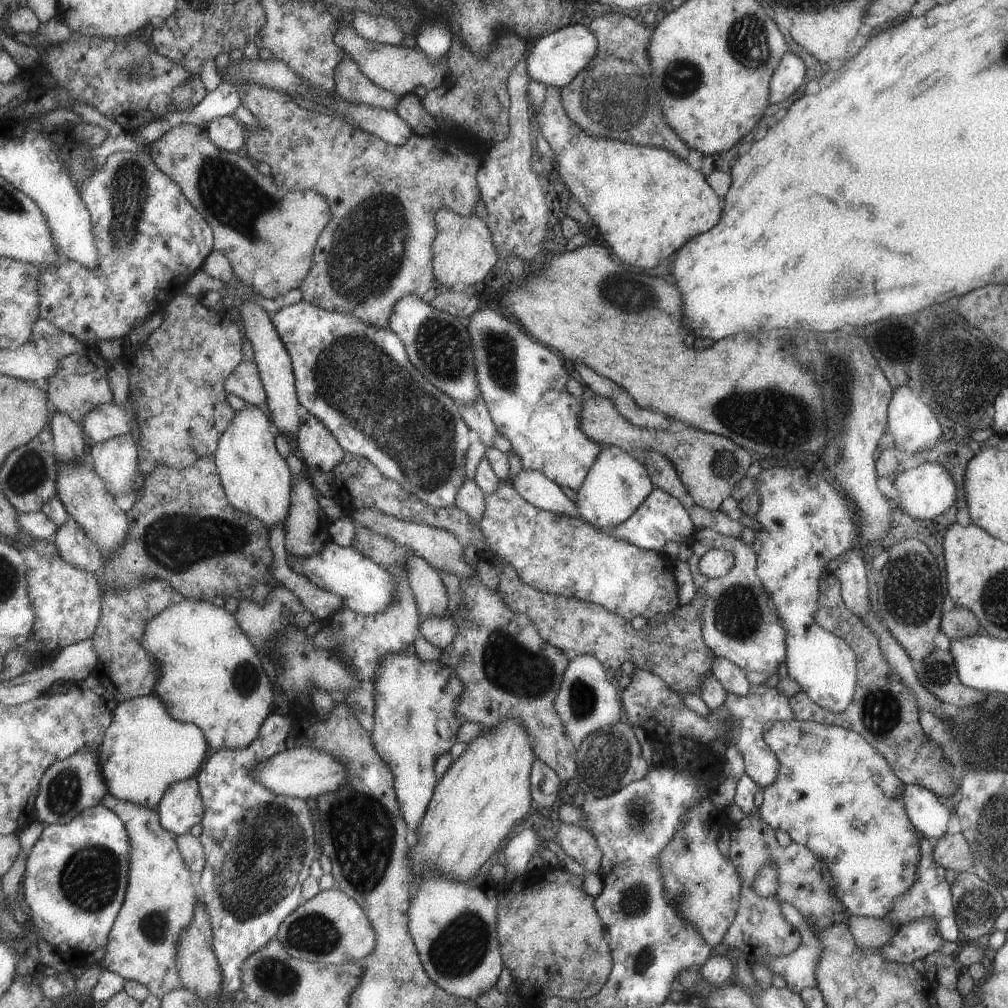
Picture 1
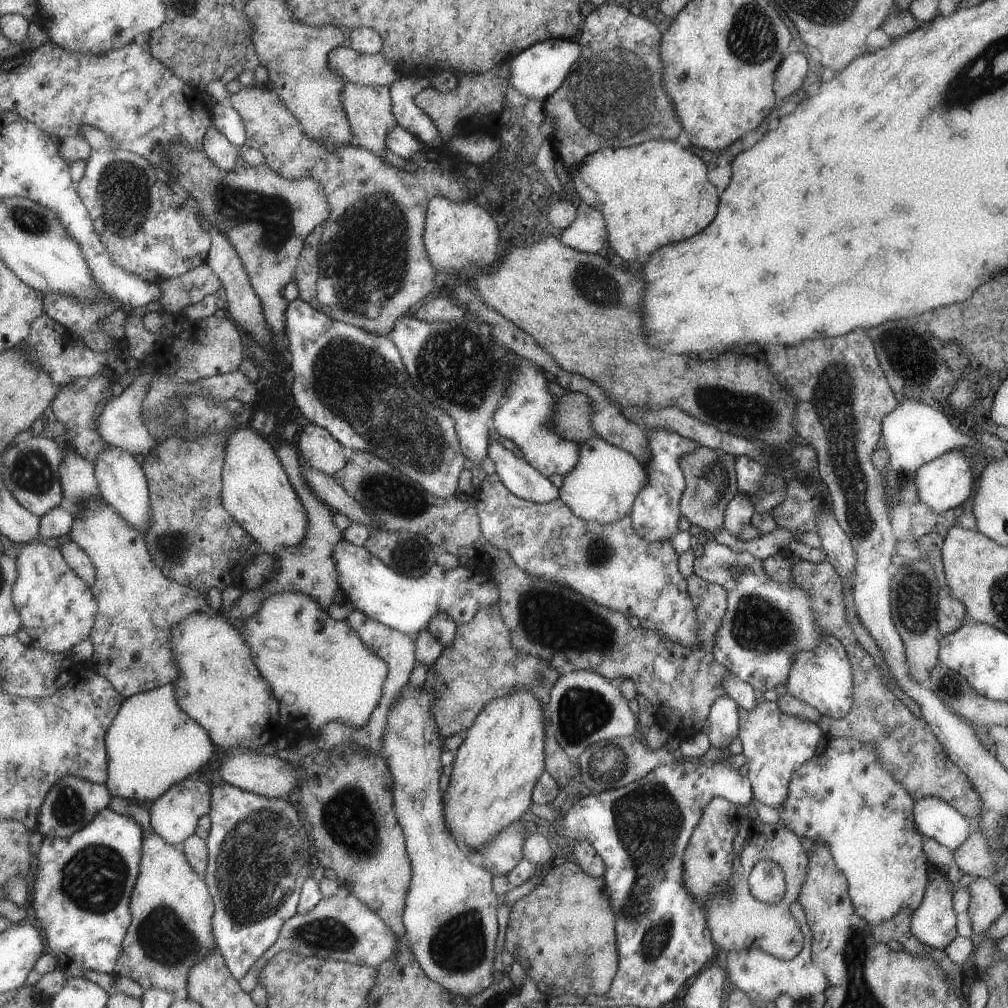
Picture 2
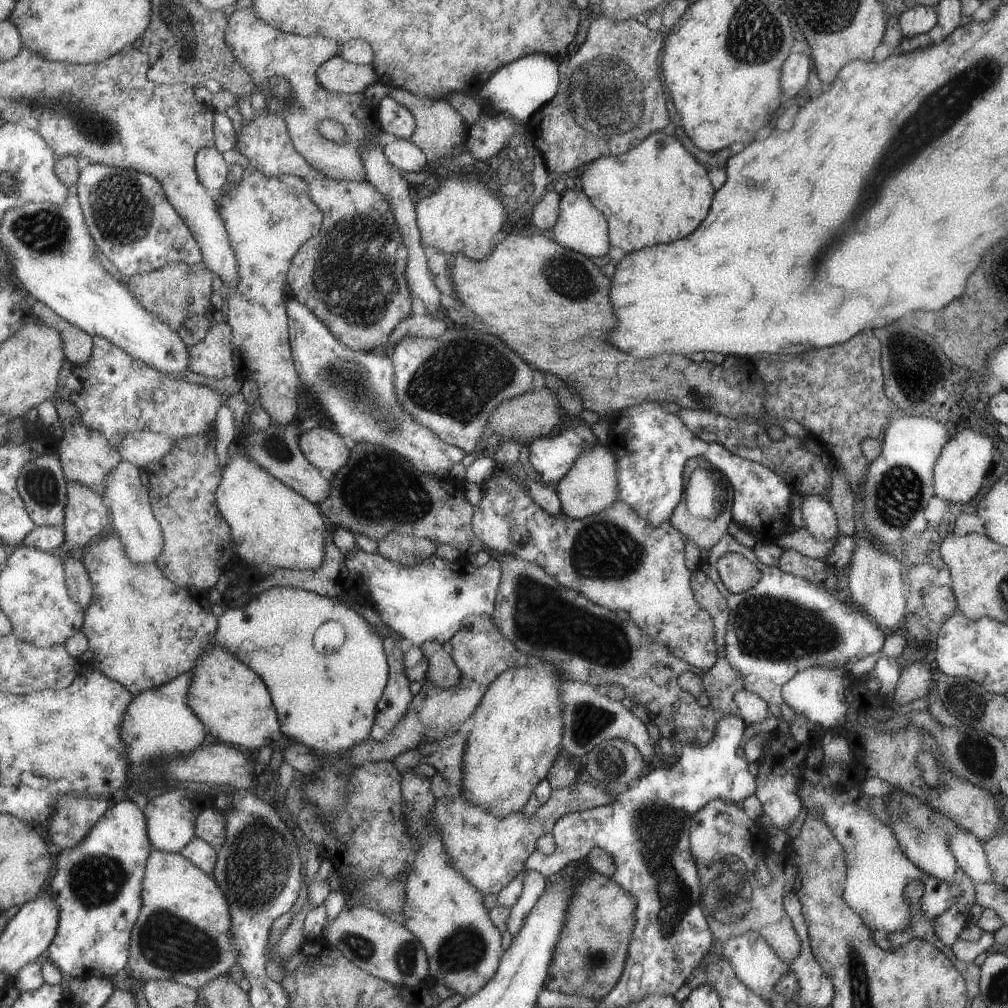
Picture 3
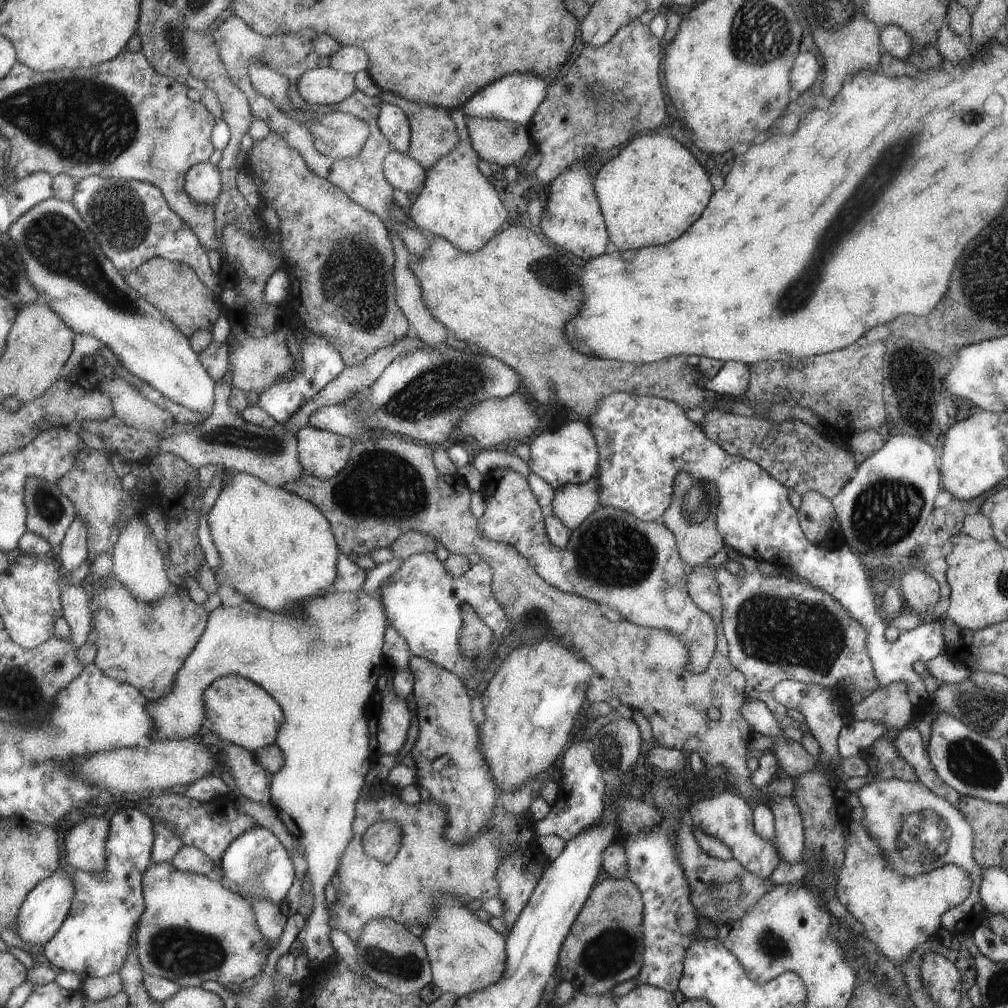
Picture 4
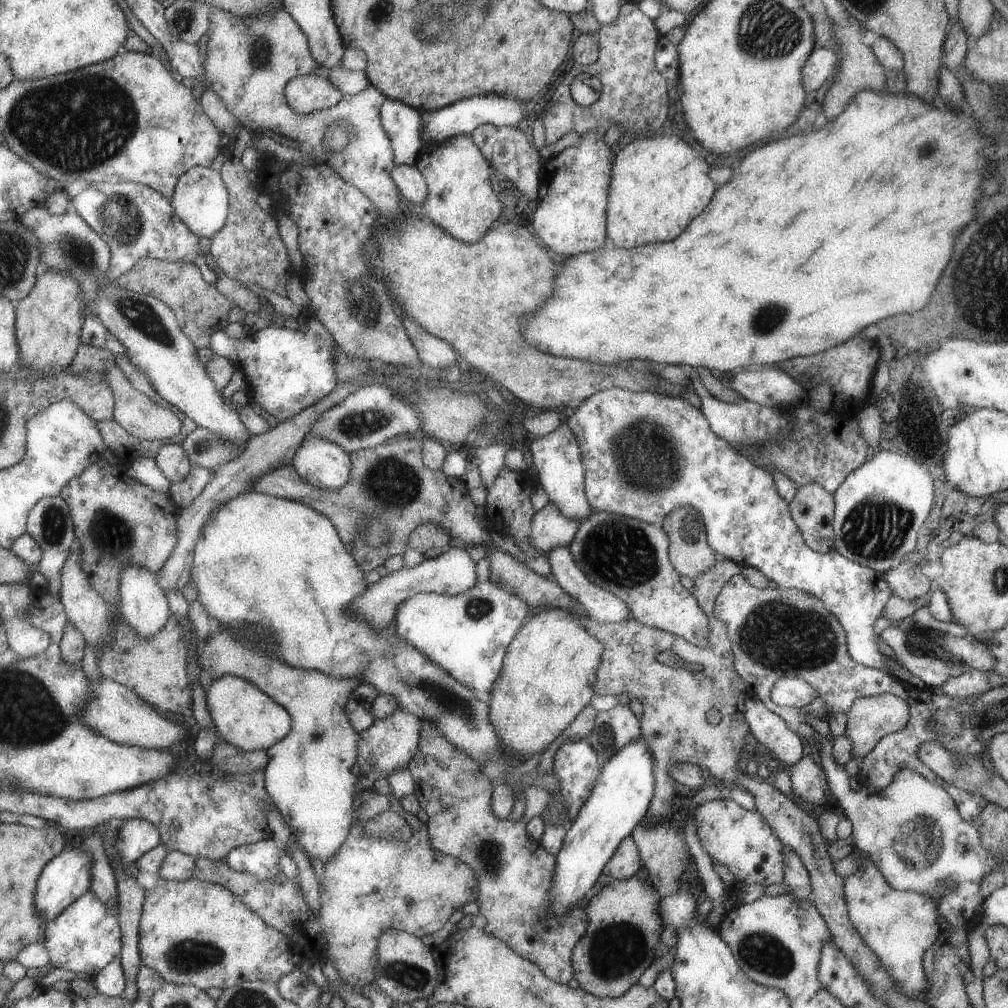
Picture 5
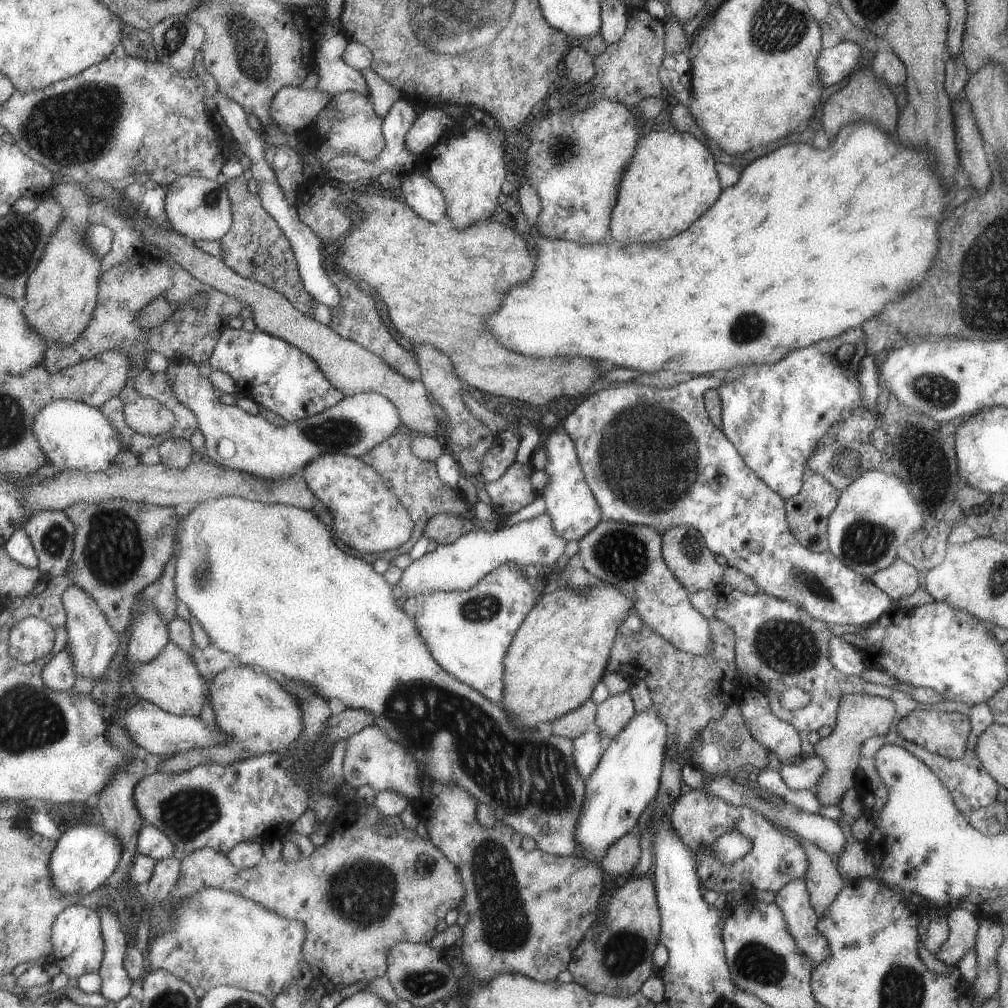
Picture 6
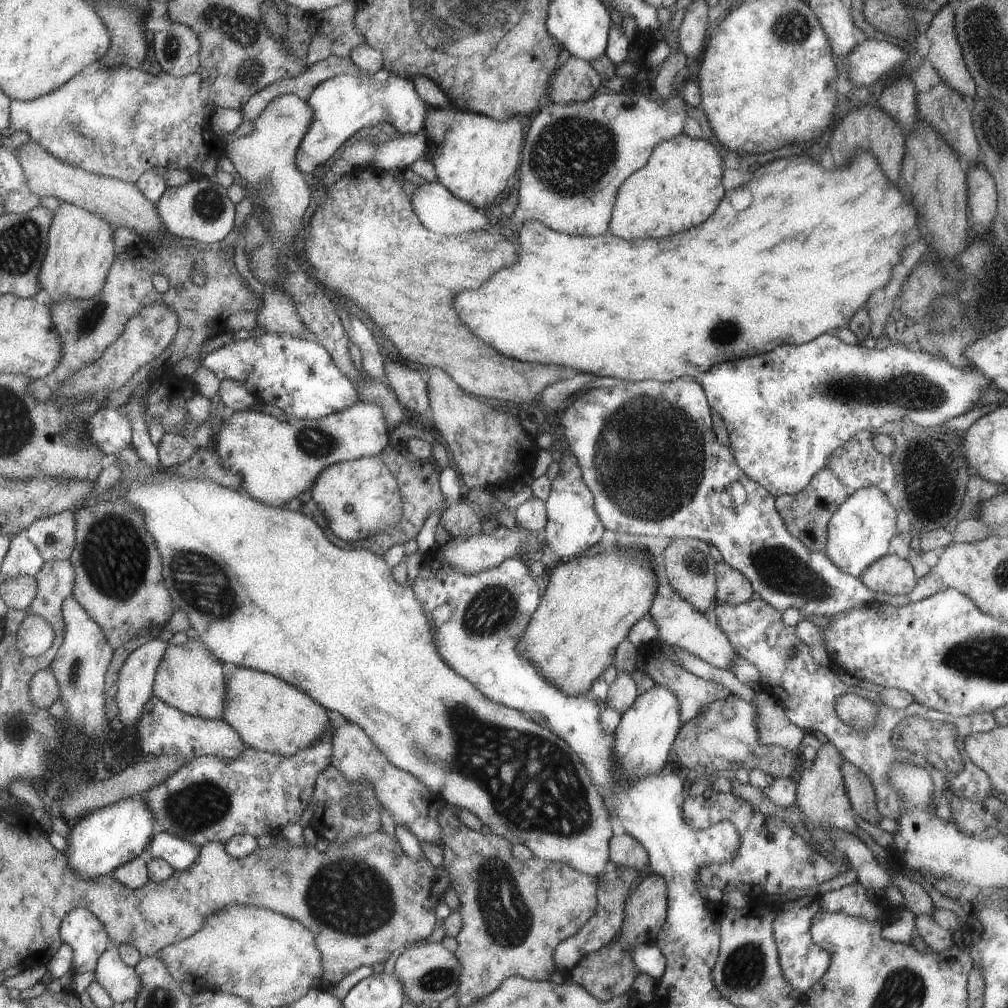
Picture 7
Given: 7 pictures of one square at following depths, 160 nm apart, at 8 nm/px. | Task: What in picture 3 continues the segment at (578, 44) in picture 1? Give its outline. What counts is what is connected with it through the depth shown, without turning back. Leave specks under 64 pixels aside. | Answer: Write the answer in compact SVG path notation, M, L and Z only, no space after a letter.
M527 54L499 69L475 94L493 111L510 114L525 124L539 109L550 102L558 91L558 62L545 54Z

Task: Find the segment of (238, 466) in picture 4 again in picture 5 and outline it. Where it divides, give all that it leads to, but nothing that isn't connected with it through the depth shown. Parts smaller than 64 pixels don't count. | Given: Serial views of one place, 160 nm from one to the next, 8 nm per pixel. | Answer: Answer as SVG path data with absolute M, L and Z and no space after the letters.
M197 427L182 442L193 468L215 469L239 458L246 449L245 443L224 439L205 427Z

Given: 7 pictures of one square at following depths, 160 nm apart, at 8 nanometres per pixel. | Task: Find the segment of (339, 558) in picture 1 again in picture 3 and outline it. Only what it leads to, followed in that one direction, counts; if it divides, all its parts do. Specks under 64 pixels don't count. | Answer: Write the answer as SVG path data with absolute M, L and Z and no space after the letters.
M360 549L347 552L344 558L345 567L361 574L363 582L368 585L369 598L373 599L374 610L381 622L403 639L406 646L419 646L427 641L447 645L461 629L465 618L494 613L501 585L501 568L493 558L479 568L463 565L459 560L441 560L435 554L408 566Z

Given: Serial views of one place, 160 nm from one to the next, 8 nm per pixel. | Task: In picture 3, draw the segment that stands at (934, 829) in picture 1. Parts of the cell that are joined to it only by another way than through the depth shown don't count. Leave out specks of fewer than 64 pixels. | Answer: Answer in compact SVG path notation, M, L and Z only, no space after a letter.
M951 823L948 825L948 831L951 834L951 851L954 852L954 858L961 870L974 882L993 882L993 872L987 866L985 852L977 838Z

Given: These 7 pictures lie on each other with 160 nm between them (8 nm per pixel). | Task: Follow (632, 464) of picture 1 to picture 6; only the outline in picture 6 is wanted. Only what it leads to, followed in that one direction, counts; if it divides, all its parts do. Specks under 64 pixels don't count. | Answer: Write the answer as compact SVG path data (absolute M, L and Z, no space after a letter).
M547 513L495 530L492 534L483 526L462 534L451 544L437 545L432 552L411 561L402 570L399 581L392 586L393 598L407 599L433 591L466 591L500 564L515 564L521 568L532 564L542 571L542 566L553 564L561 556L566 543L564 538L554 533Z

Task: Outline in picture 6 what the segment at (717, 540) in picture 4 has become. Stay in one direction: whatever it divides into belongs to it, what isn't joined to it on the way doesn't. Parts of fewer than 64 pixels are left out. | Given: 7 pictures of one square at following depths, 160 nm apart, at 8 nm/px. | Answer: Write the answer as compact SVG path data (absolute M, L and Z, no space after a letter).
M683 525L672 526L669 529L665 529L662 533L663 558L666 565L670 567L670 570L678 578L678 581L682 583L682 586L691 592L717 588L717 584L721 582L724 568L721 568L721 565L715 562L713 553L709 552L705 543L705 536L693 527Z

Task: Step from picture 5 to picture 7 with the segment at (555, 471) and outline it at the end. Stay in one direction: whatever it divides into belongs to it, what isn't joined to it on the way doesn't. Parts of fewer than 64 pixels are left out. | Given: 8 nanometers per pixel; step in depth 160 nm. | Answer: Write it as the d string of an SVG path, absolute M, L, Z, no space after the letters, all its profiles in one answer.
M566 450L558 464L558 473L550 480L550 491L544 500L546 523L543 527L542 540L545 544L547 559L567 558L598 543L604 526L594 509L594 495L582 479L581 467L577 459Z

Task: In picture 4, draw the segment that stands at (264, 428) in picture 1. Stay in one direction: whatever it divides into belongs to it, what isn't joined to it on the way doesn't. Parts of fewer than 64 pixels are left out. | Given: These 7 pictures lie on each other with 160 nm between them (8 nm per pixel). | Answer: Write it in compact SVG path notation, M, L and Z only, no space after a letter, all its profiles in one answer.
M233 473L232 479L219 493L219 496L207 518L209 529L211 530L211 536L213 538L213 544L215 544L215 548L217 548L217 552L221 560L220 567L216 572L218 583L226 583L230 585L231 588L242 593L247 599L258 604L260 607L278 613L295 613L302 617L304 615L302 602L306 601L307 597L321 597L325 593L331 592L333 590L332 584L337 576L336 564L339 552L337 545L335 544L335 540L333 539L331 529L329 529L329 523L327 523L327 519L325 519L319 511L319 507L315 506L310 500L292 493L285 487L276 487L267 484L267 482L262 478L249 473Z

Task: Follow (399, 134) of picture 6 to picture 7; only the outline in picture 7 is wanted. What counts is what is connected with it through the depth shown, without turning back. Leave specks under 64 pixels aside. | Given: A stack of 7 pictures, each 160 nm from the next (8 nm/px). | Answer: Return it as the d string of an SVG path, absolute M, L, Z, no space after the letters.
M381 69L365 75L335 75L319 83L307 102L314 108L314 121L303 137L296 162L305 173L318 173L319 165L351 134L361 128L377 126L381 121L391 124L397 134L413 134L425 122L430 106L415 93L411 79Z

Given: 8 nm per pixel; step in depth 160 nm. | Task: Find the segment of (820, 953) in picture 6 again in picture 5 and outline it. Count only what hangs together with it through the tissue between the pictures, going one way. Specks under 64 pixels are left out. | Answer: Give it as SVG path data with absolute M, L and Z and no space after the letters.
M787 845L782 846L782 858L784 860L784 872L782 882L788 886L790 897L795 897L796 901L801 901L803 905L807 903L810 896L810 877L803 866L799 855Z

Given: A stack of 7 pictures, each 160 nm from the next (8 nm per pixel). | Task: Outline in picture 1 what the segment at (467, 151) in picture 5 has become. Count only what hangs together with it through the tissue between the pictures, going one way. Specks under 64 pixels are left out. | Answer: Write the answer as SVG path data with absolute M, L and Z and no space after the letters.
M443 206L434 215L434 224L437 227L437 237L433 243L433 264L437 284L446 287L453 284L477 285L492 272L491 268L497 260L496 246L493 246L490 228L485 226L483 220L479 220L475 214L462 216L459 212Z

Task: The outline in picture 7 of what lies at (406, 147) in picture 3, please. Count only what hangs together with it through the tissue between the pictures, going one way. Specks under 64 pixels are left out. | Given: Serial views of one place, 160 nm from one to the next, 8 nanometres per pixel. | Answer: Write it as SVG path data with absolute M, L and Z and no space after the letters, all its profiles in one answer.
M436 180L425 182L418 186L411 195L415 214L419 214L419 222L429 230L435 230L440 235L456 235L473 229L487 229L493 223L495 214L486 213L471 203L458 199L450 190L441 186Z

